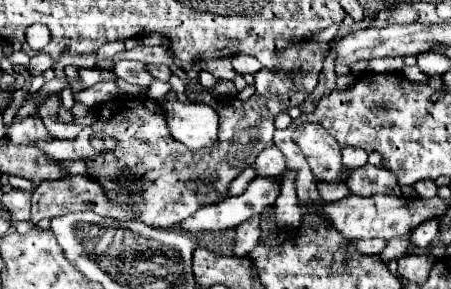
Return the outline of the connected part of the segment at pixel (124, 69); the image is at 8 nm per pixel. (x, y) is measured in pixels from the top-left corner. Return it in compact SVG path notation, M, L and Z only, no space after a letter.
M120 60L114 64L112 72L118 76L118 78L124 78L126 82L132 82L132 84L140 84L140 86L150 86L150 82L154 80L144 64L140 62L134 62L134 60Z

